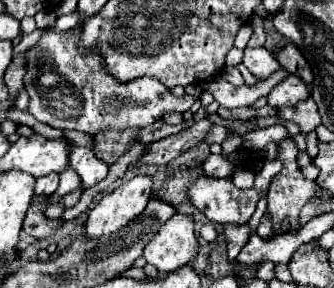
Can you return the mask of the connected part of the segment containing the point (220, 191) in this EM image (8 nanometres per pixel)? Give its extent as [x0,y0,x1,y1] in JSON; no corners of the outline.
[188,175,260,225]

